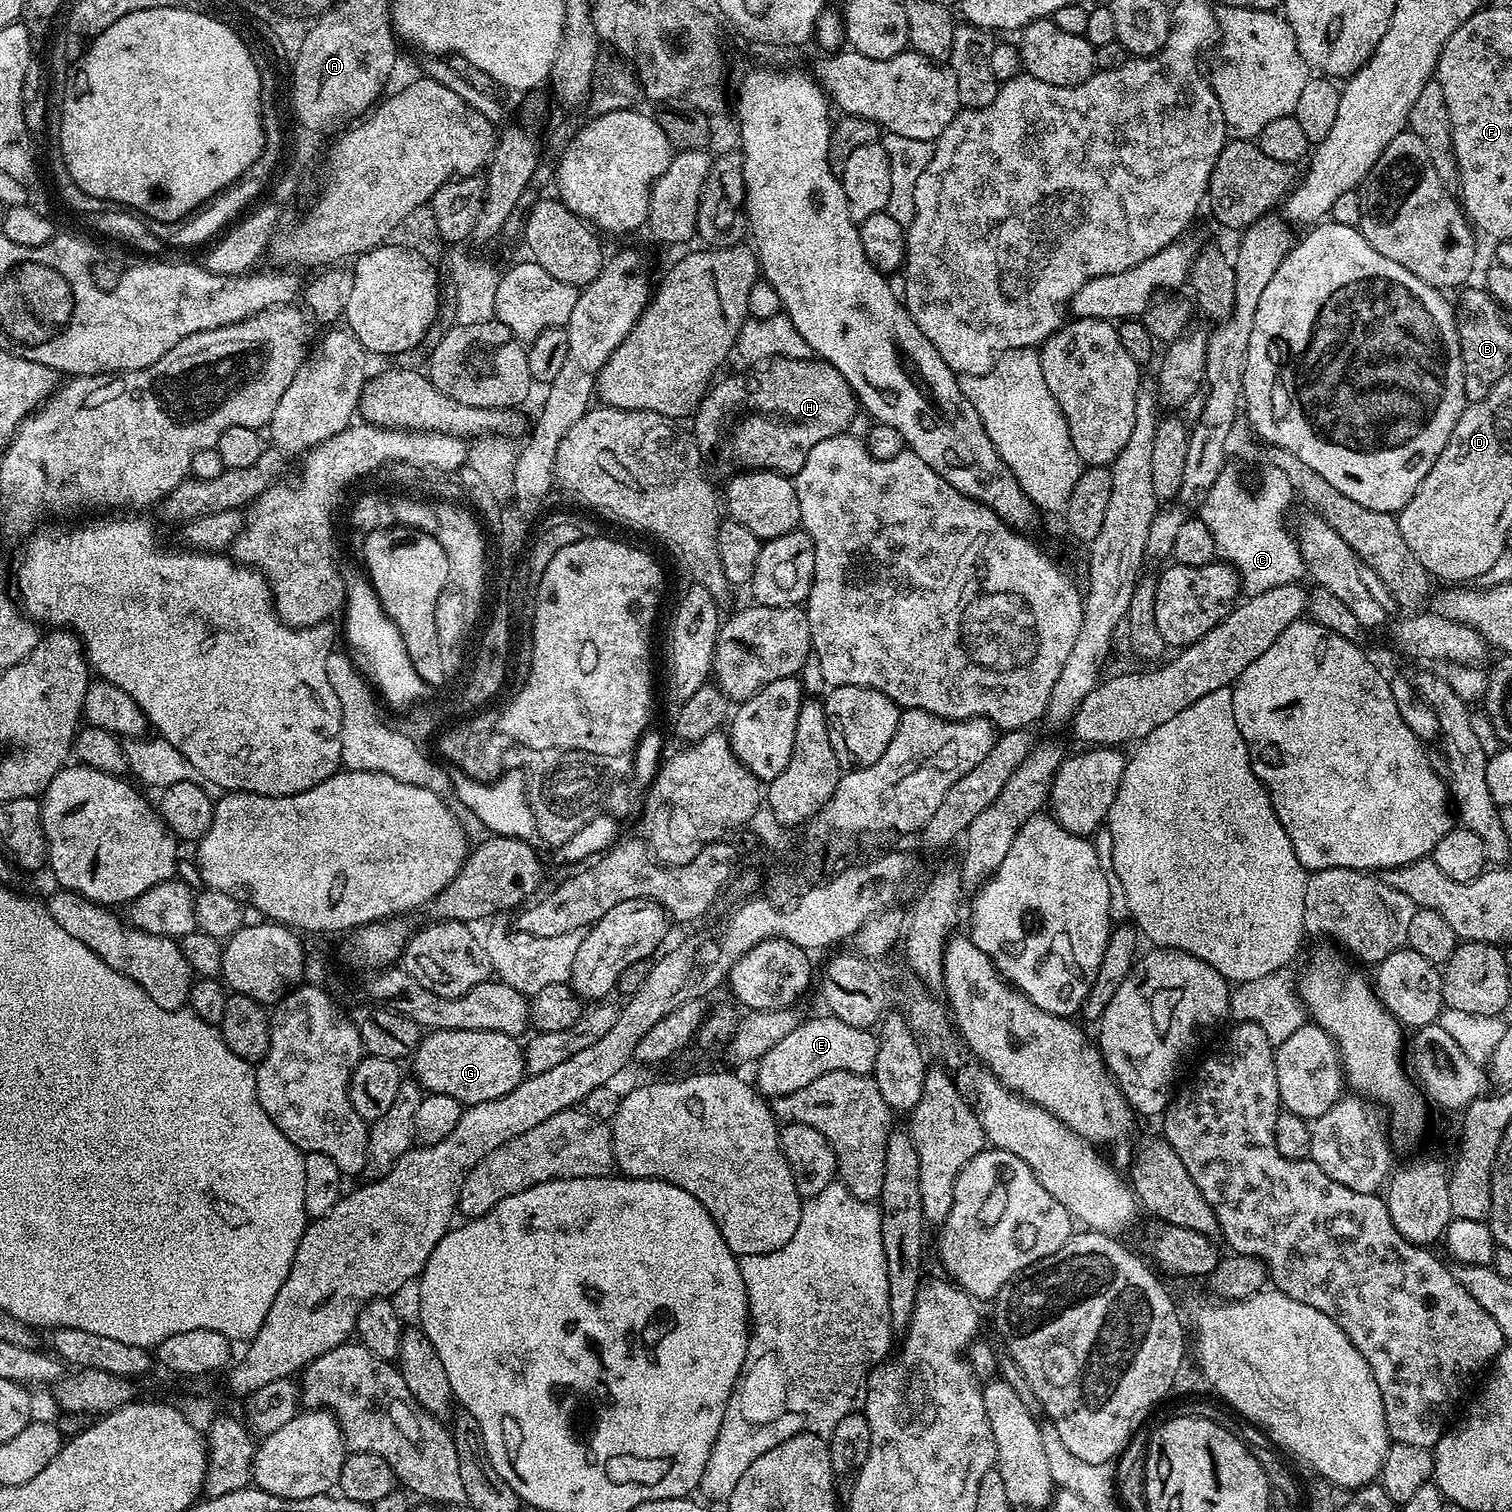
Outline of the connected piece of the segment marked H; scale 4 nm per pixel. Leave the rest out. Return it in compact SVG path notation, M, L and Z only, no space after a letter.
M772 358L765 368L756 368L749 376L728 376L721 384L713 383L707 389L706 395L700 402L700 407L694 413L696 419L696 448L699 459L702 461L705 469L717 472L724 478L731 477L733 474L743 473L745 470L763 470L766 472L779 472L783 474L795 474L806 462L806 458L810 454L810 450L814 450L814 446L818 446L818 442L822 442L831 436L841 435L845 431L844 428L852 420L852 415L858 412L858 401L854 395L853 388L848 384L846 378L842 376L840 371L828 363L827 360L821 358L805 358L803 360L793 360L791 358Z

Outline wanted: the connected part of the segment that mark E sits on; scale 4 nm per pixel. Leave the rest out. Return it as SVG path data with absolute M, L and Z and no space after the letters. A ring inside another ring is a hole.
M823 1014L813 1020L801 1019L797 1028L790 1030L774 1050L766 1053L755 1065L756 1080L754 1087L761 1096L775 1098L794 1094L794 1090L802 1090L810 1086L822 1074L830 1070L850 1070L868 1074L875 1066L877 1037L869 1029L850 1026L837 1016Z

